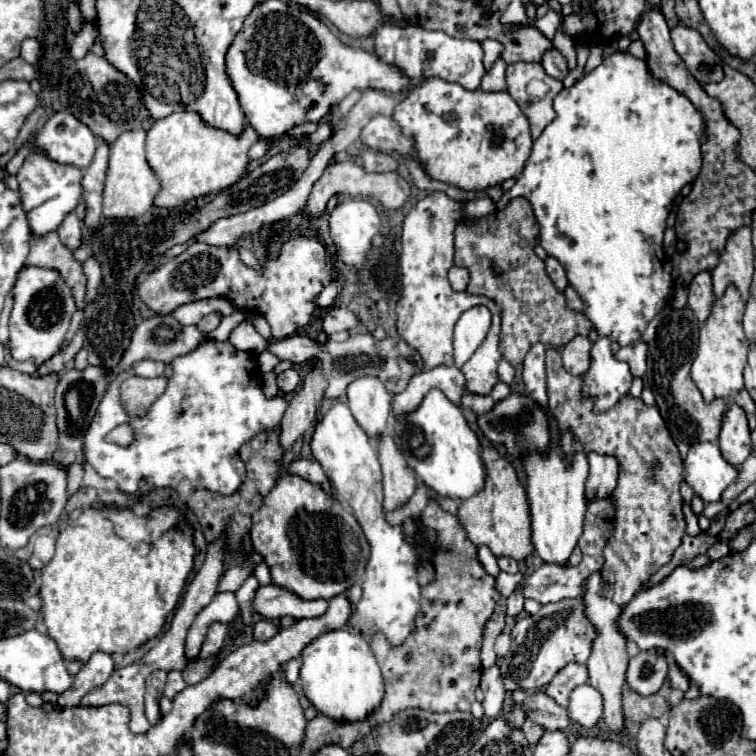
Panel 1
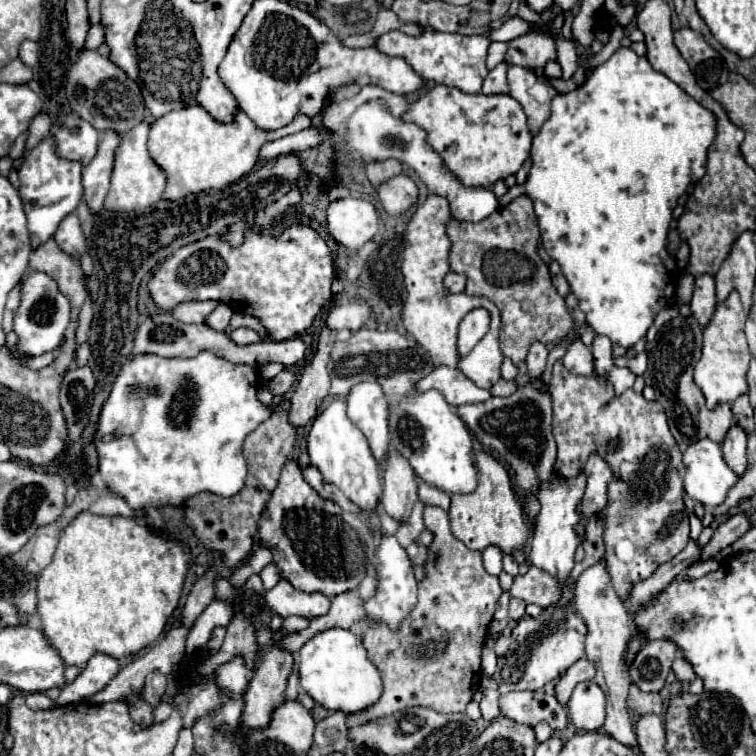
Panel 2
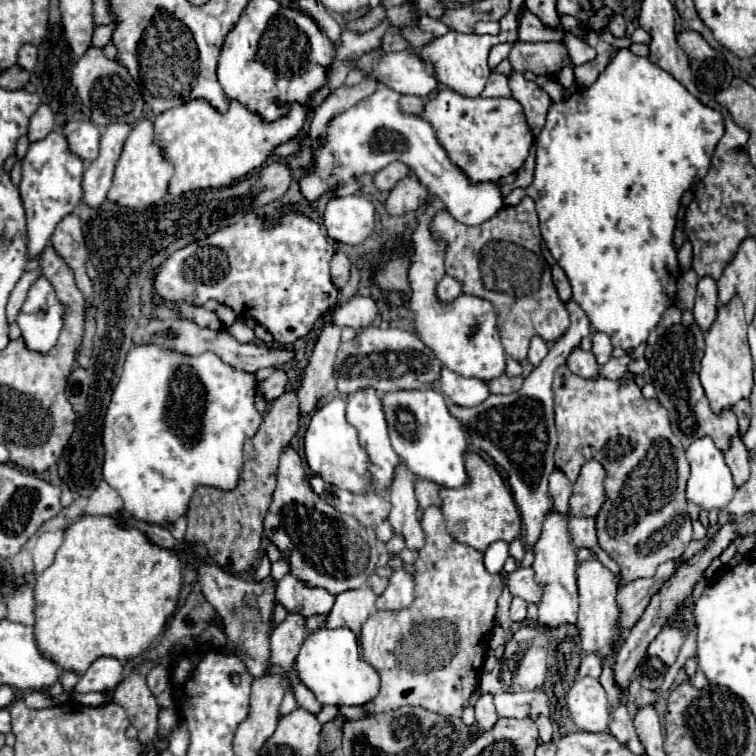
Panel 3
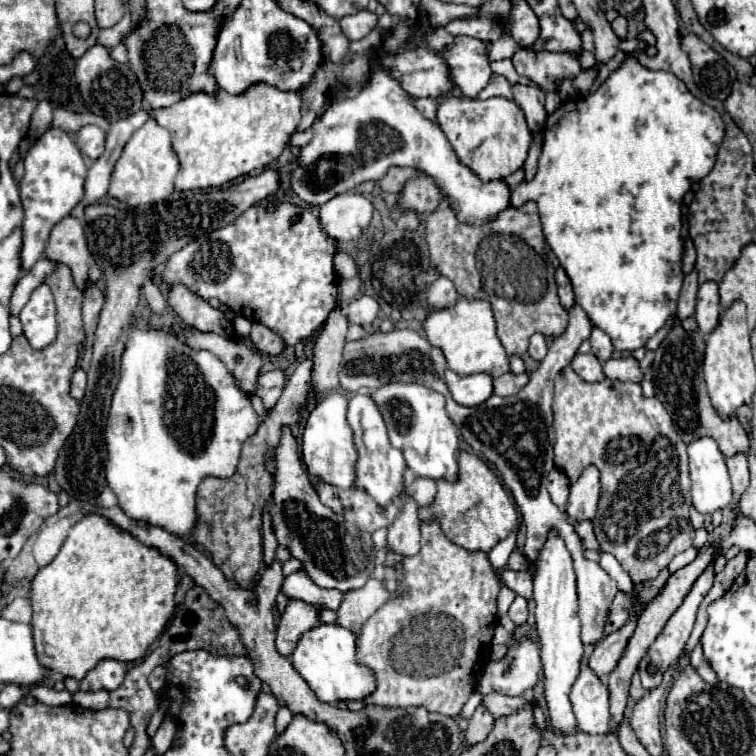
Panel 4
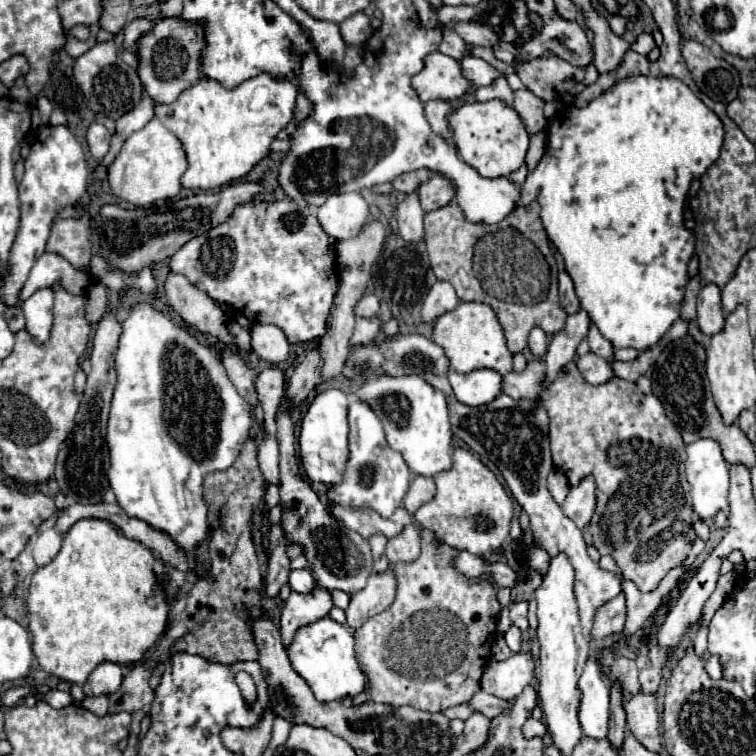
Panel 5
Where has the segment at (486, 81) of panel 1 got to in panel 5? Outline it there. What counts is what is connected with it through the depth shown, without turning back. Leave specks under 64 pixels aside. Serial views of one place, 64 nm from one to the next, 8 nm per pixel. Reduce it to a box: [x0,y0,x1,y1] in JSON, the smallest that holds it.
[474,78,512,104]

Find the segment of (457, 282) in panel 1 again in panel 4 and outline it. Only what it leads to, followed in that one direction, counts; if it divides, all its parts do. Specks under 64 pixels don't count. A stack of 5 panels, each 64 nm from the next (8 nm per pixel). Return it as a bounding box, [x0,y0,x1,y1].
[428,276,458,308]

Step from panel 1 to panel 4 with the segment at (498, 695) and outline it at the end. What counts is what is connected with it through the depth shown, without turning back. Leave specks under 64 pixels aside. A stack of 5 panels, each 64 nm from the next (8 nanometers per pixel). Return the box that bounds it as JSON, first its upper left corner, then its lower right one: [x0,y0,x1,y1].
[464,702,496,746]

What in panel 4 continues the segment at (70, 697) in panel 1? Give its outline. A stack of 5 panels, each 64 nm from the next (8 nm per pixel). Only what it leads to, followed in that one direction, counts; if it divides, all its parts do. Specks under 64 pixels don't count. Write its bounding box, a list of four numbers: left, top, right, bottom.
[80,660,126,690]

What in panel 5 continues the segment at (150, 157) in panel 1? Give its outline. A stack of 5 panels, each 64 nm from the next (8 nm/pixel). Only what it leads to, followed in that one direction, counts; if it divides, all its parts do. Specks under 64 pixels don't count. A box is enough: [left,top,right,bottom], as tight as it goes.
[154,74,298,190]

